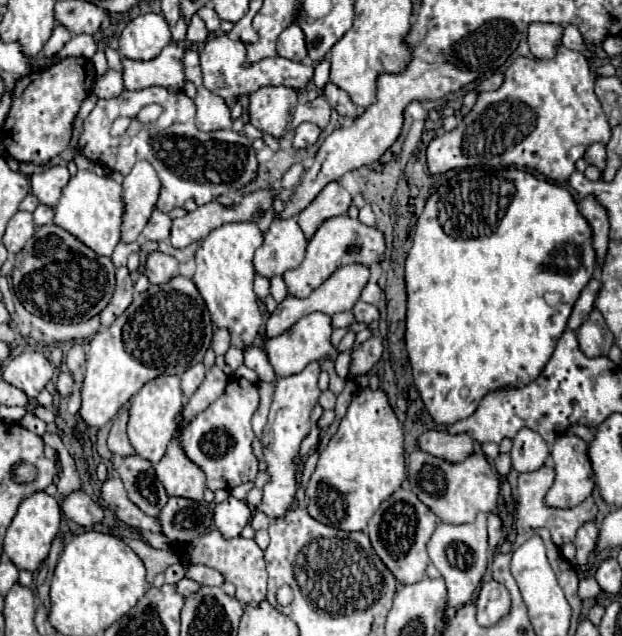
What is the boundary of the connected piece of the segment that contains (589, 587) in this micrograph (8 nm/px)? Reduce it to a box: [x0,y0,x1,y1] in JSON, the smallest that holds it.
[579,576,601,600]

